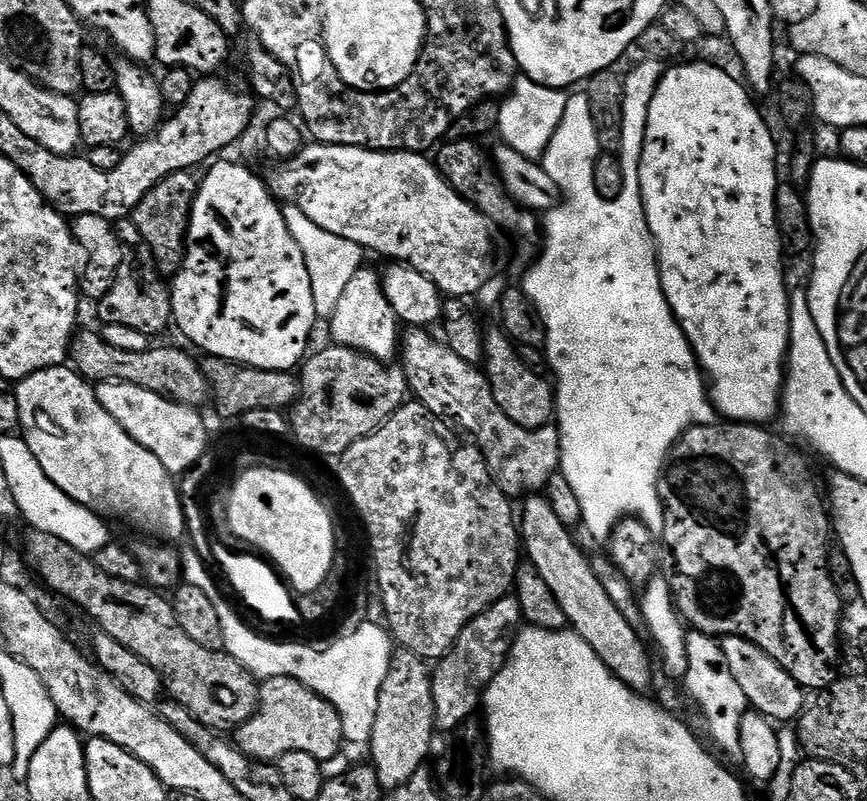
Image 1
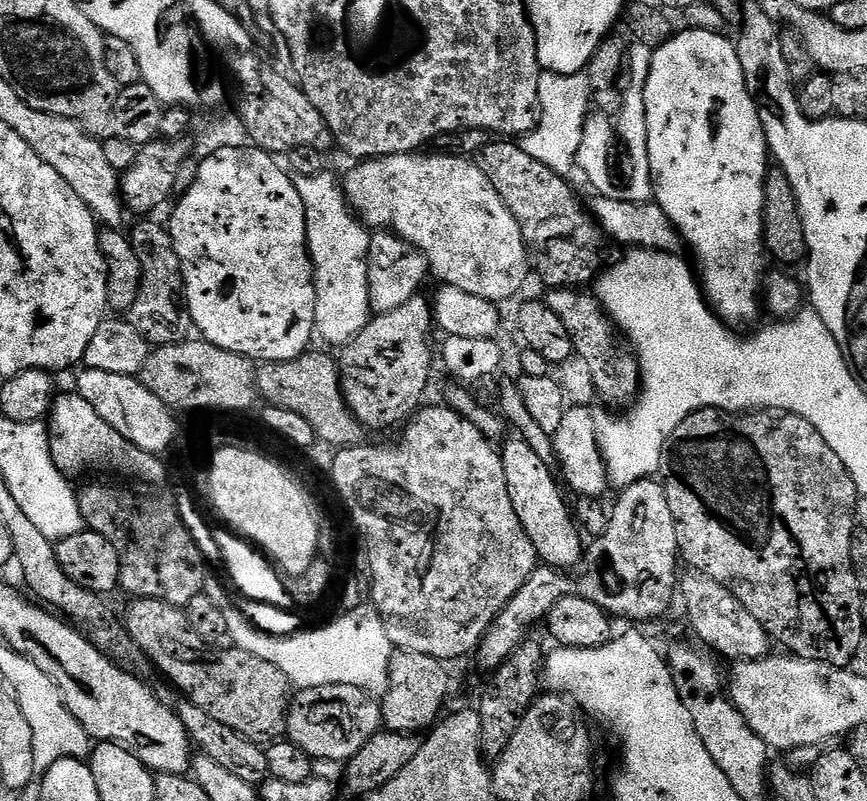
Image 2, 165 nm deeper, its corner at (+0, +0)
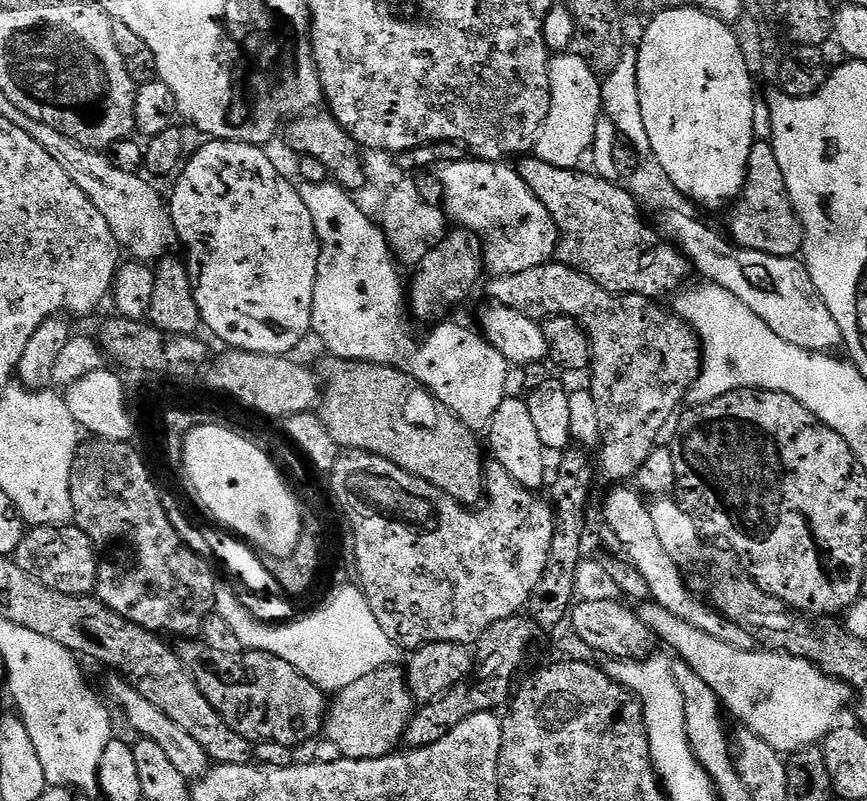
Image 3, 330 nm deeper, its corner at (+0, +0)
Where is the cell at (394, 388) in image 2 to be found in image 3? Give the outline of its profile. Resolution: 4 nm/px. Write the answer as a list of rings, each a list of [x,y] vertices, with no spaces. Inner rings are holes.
[[[452,230],[445,235],[426,258],[422,258],[415,265],[416,277],[410,280],[410,312],[420,320],[432,320],[436,322],[451,304],[464,300],[468,291],[480,280],[482,273],[482,256],[478,251],[477,241],[471,232],[467,230]]]

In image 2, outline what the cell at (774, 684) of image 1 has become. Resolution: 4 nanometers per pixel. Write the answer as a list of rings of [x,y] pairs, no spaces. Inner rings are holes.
[[[688,570],[685,573],[685,576],[683,573],[679,577],[678,588],[682,593],[682,600],[684,596],[684,608],[688,611],[688,624],[696,631],[701,645],[707,646],[721,657],[722,655],[729,656],[729,661],[732,662],[761,660],[762,657],[769,655],[768,632],[762,626],[762,622],[758,622],[758,618],[754,618],[754,614],[750,614],[750,610],[746,610],[742,602],[738,602],[738,598],[728,585],[695,570]]]

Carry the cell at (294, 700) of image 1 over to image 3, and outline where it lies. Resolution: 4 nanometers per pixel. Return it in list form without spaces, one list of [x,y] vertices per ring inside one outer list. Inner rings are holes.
[[[387,664],[331,697],[323,735],[339,747],[343,759],[373,760],[393,755],[401,747],[413,715],[414,701],[405,669]]]

